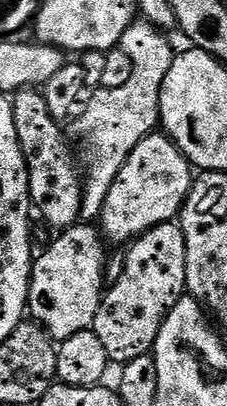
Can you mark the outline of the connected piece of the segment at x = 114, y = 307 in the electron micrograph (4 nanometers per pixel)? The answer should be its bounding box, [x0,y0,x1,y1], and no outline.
[92,223,188,366]

